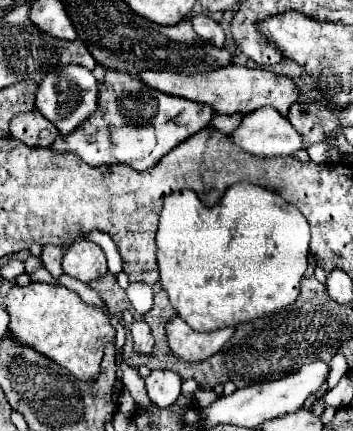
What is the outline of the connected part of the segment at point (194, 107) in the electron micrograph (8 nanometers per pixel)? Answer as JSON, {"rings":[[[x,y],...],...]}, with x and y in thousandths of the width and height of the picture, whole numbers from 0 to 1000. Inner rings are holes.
{"rings":[[[306,162],[295,190],[278,195],[278,246],[266,265],[198,311],[170,311],[142,334],[142,348],[221,357],[255,385],[363,381],[380,394],[419,394],[510,329],[584,297],[601,269],[606,260],[561,246],[561,237],[436,209],[363,167]]]}

